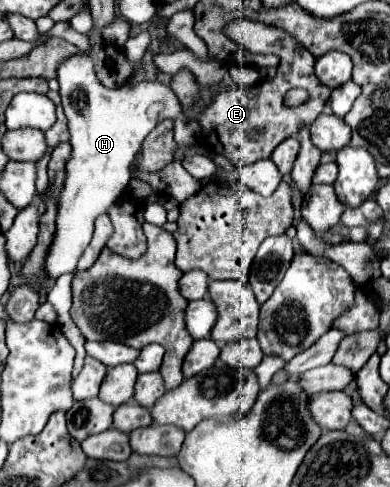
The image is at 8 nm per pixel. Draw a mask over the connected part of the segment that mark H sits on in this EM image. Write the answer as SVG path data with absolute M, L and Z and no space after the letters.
M91 48L63 60L57 68L57 80L61 86L59 94L63 110L69 120L73 152L67 164L67 180L59 196L55 240L45 260L45 270L51 280L75 270L83 248L91 242L95 218L115 204L115 200L127 190L131 180L129 166L139 152L143 138L159 124L161 116L173 118L174 139L178 145L174 161L182 162L184 150L196 141L201 132L197 120L183 114L179 98L169 86L159 82L139 82L113 90L105 88L95 74Z

